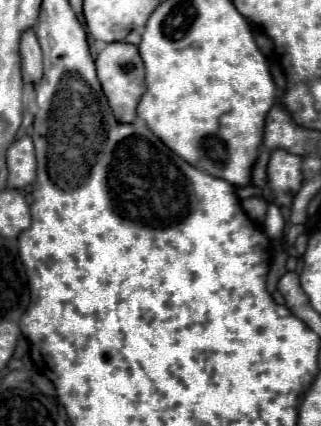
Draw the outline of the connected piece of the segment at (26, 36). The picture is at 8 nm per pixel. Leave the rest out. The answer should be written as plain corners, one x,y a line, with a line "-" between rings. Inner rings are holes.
25,31
21,37
21,69
25,83
39,83
43,77
43,55
33,31

